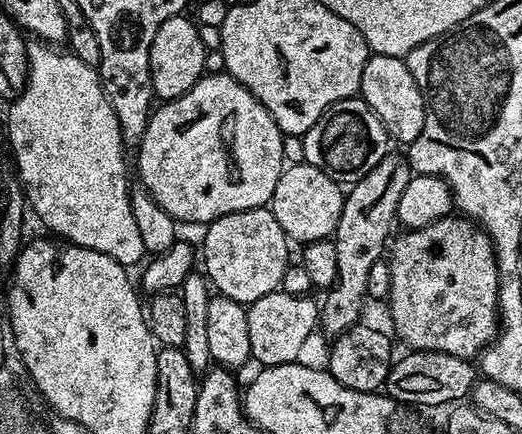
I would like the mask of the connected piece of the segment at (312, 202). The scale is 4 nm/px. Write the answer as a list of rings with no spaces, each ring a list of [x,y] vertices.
[[[297,162],[297,166],[285,165],[278,180],[278,188],[274,188],[274,196],[270,203],[274,220],[278,220],[282,232],[293,243],[307,244],[323,238],[331,239],[342,216],[345,191],[341,183],[330,180],[326,172],[314,168],[309,162]]]

